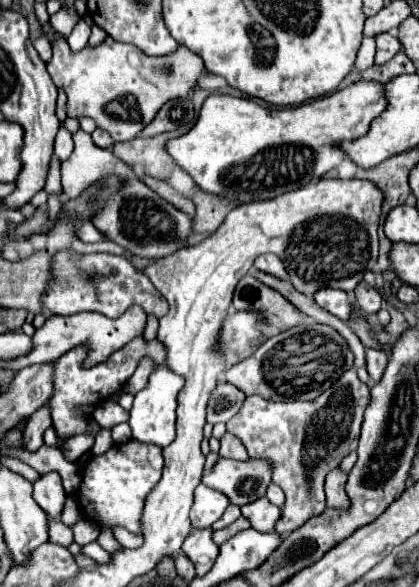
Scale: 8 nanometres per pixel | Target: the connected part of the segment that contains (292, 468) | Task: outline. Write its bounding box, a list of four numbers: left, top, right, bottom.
[226,369,370,535]

